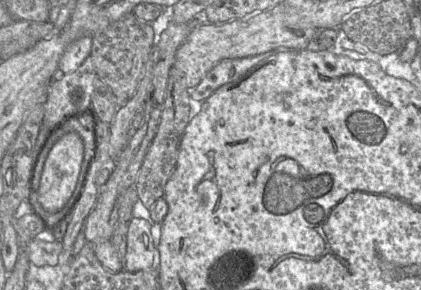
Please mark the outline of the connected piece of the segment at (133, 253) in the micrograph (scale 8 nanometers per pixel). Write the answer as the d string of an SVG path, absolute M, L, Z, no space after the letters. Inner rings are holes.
M133 217L127 232L124 270L127 272L157 270L157 265L158 251L154 248L151 222L144 218Z

